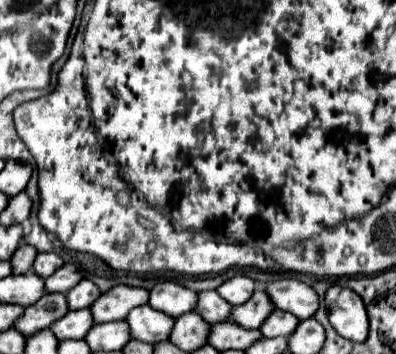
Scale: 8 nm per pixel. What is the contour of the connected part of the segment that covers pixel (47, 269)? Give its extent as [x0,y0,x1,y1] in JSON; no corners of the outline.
[33,252,63,278]

